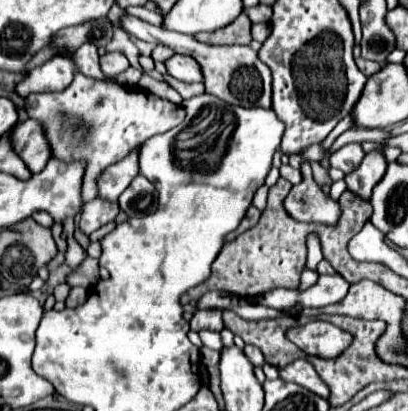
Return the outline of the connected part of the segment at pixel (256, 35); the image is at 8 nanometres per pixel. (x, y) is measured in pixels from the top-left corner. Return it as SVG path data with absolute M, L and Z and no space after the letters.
M254 23L253 28L251 28L251 34L253 34L253 40L257 40L257 42L265 42L267 40L267 36L269 36L269 32L271 32L271 28L269 28L269 24L266 23Z

